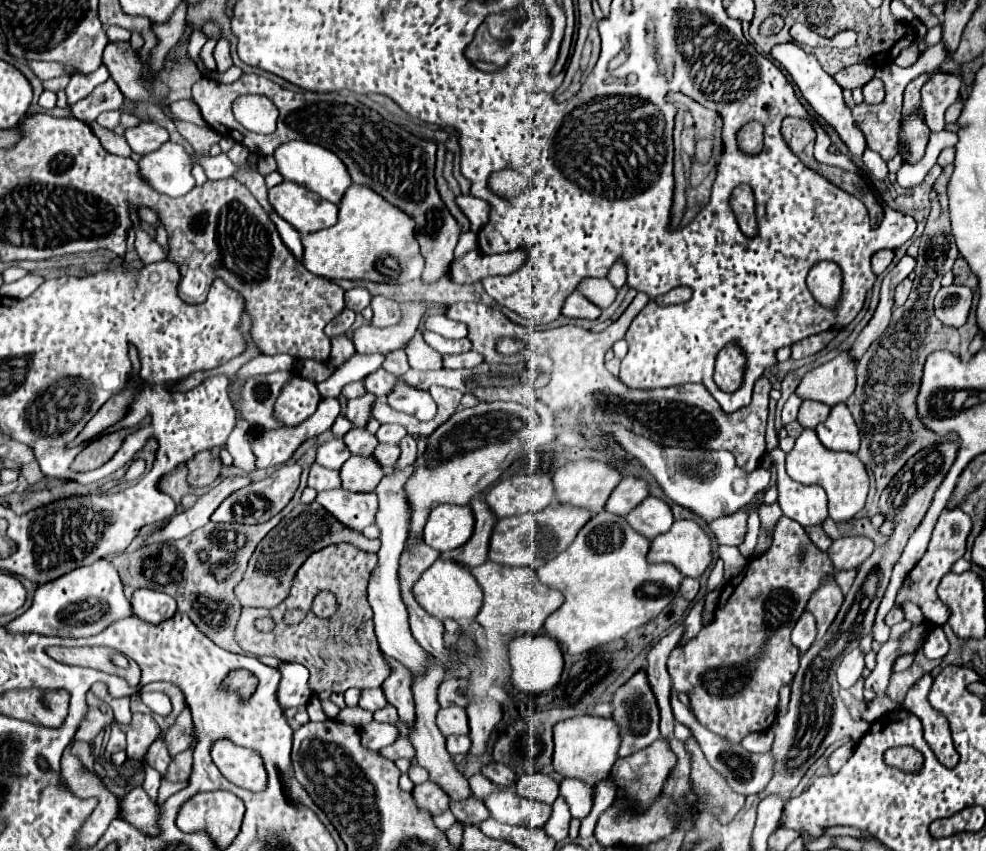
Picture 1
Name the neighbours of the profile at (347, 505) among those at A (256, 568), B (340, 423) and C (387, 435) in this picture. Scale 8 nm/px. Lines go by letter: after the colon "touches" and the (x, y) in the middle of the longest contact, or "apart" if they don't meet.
A: touches (337, 518)
B: apart
C: apart

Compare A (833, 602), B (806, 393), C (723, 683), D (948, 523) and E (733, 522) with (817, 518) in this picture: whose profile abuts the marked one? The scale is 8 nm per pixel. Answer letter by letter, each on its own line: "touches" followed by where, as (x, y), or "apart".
A: apart
B: apart
C: touches (794, 520)
D: apart
E: apart

